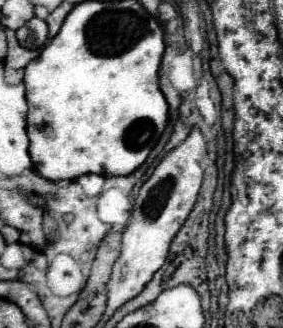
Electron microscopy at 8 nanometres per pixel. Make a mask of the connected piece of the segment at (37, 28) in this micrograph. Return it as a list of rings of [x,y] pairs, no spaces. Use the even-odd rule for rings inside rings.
[[[33,17],[27,21],[27,25],[17,29],[17,39],[27,49],[41,49],[47,43],[47,23],[39,17]]]

